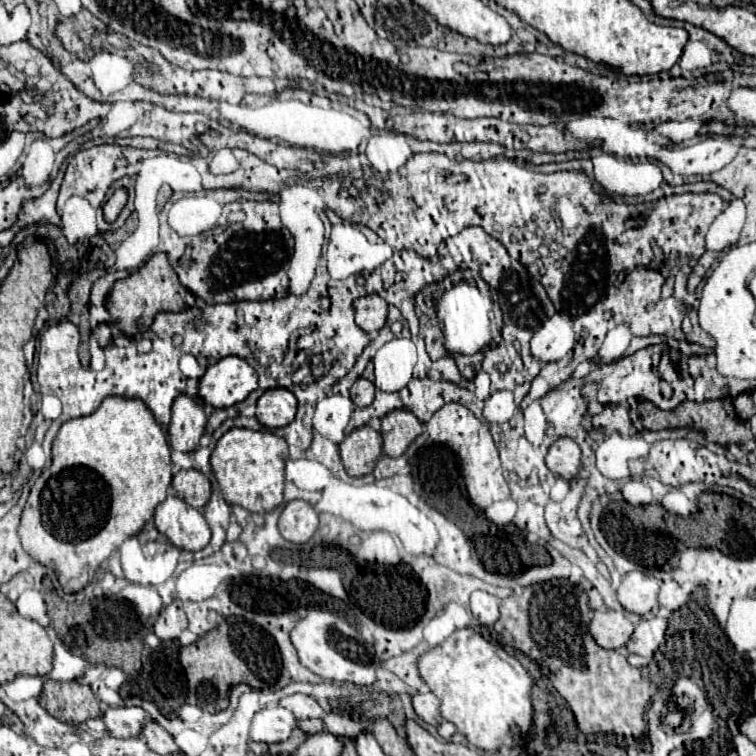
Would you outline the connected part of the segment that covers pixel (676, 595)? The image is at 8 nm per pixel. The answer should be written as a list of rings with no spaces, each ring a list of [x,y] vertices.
[[[673,579],[663,581],[663,585],[659,589],[659,605],[669,611],[675,611],[675,609],[683,607],[685,603],[687,603],[687,595],[679,587],[679,583],[675,583]]]

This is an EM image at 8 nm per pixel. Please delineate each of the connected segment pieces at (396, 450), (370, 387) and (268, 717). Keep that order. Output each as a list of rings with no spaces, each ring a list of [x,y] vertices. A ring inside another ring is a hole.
[[[391,411],[381,419],[383,453],[389,457],[401,457],[417,435],[423,433],[423,423],[411,411]]]
[[[359,377],[351,387],[351,401],[357,407],[367,407],[373,403],[373,397],[375,397],[375,385],[371,381]]]
[[[265,707],[259,713],[255,713],[251,723],[251,739],[255,743],[281,743],[291,737],[295,729],[295,715],[289,709],[277,707]]]

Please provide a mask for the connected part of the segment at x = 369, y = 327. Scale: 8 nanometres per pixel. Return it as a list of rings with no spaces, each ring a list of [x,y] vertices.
[[[367,295],[355,301],[355,321],[365,333],[379,331],[387,321],[387,301],[379,295]]]

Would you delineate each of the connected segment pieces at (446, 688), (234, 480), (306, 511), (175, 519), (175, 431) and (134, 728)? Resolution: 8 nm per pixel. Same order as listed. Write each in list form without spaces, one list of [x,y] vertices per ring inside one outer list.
[[[457,629],[445,643],[441,643],[435,649],[429,649],[419,659],[419,673],[423,681],[429,685],[431,693],[435,693],[441,699],[441,715],[447,721],[451,721],[461,735],[465,735],[469,745],[481,751],[497,751],[503,745],[519,747],[527,743],[527,737],[533,729],[533,679],[513,655],[491,645],[487,639],[483,639],[481,633],[473,629]]]
[[[229,429],[211,453],[212,475],[229,505],[239,505],[251,513],[267,513],[281,505],[285,483],[285,461],[289,457],[287,443],[269,431]]]
[[[289,501],[279,517],[279,531],[291,543],[307,543],[317,531],[317,513],[307,501]]]
[[[169,495],[155,509],[155,525],[161,535],[185,551],[201,551],[211,539],[211,531],[203,513],[189,507],[179,497]]]
[[[179,395],[173,403],[173,415],[169,425],[169,445],[175,451],[191,453],[199,447],[201,435],[205,433],[205,411],[197,397]]]
[[[109,707],[103,711],[103,721],[111,735],[119,739],[139,737],[141,729],[151,717],[141,707]]]

